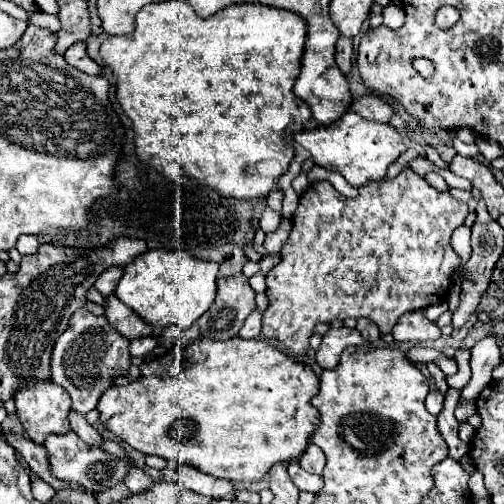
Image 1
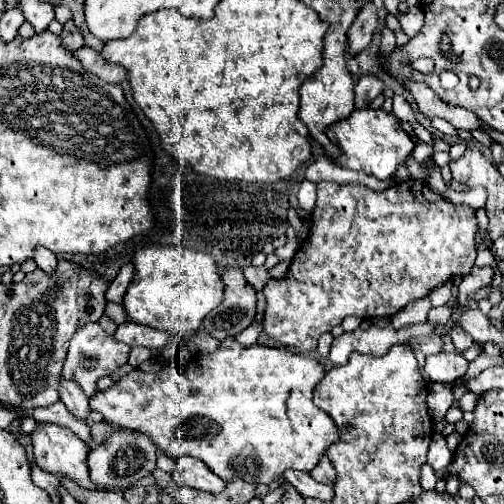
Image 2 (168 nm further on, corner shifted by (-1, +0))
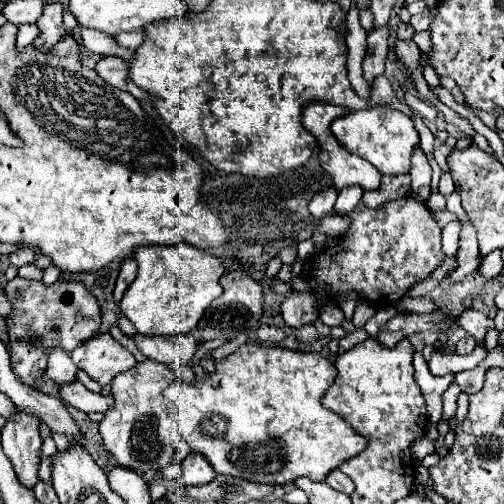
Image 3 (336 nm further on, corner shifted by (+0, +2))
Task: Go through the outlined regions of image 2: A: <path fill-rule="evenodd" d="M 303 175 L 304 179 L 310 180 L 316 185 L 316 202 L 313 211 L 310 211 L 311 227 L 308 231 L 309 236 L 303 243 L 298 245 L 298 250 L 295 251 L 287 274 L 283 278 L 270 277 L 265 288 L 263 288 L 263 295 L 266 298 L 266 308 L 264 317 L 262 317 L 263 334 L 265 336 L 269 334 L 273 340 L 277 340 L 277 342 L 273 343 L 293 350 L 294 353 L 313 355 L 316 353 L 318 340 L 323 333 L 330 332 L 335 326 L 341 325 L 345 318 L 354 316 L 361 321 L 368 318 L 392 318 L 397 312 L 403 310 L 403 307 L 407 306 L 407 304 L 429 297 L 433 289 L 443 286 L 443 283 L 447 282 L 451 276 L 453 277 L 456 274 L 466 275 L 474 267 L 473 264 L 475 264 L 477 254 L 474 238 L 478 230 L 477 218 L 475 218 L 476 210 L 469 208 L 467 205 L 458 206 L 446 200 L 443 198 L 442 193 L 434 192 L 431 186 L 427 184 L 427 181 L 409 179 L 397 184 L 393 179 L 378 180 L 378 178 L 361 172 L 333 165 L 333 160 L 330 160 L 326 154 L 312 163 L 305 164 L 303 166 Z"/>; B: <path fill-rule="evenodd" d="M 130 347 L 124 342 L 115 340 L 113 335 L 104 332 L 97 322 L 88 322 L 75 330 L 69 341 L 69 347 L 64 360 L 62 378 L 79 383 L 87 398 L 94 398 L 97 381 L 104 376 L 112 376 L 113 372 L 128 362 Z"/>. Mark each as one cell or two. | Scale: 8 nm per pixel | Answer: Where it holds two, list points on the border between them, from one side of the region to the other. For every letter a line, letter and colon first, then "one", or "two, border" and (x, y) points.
A: two, border (394, 181), (391, 185), (381, 190), (372, 189), (359, 182), (322, 180), (315, 184)
B: one

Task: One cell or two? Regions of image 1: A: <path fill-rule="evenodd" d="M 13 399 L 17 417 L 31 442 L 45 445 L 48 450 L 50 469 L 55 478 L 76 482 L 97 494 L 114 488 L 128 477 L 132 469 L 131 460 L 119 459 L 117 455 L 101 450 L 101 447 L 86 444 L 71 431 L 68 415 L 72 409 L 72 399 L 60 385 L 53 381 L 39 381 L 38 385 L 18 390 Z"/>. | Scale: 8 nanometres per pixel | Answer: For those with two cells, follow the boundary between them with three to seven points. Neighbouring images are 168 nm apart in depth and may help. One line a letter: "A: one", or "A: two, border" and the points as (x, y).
A: two, border (71, 431), (53, 434), (45, 440), (45, 444)

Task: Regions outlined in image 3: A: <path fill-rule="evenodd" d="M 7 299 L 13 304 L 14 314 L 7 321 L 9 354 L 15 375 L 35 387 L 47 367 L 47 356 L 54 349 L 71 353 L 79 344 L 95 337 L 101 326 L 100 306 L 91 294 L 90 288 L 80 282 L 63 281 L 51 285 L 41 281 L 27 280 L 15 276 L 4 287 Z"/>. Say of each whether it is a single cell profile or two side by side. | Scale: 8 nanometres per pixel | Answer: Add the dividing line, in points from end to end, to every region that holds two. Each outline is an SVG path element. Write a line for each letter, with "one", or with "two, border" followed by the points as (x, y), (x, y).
A: one

